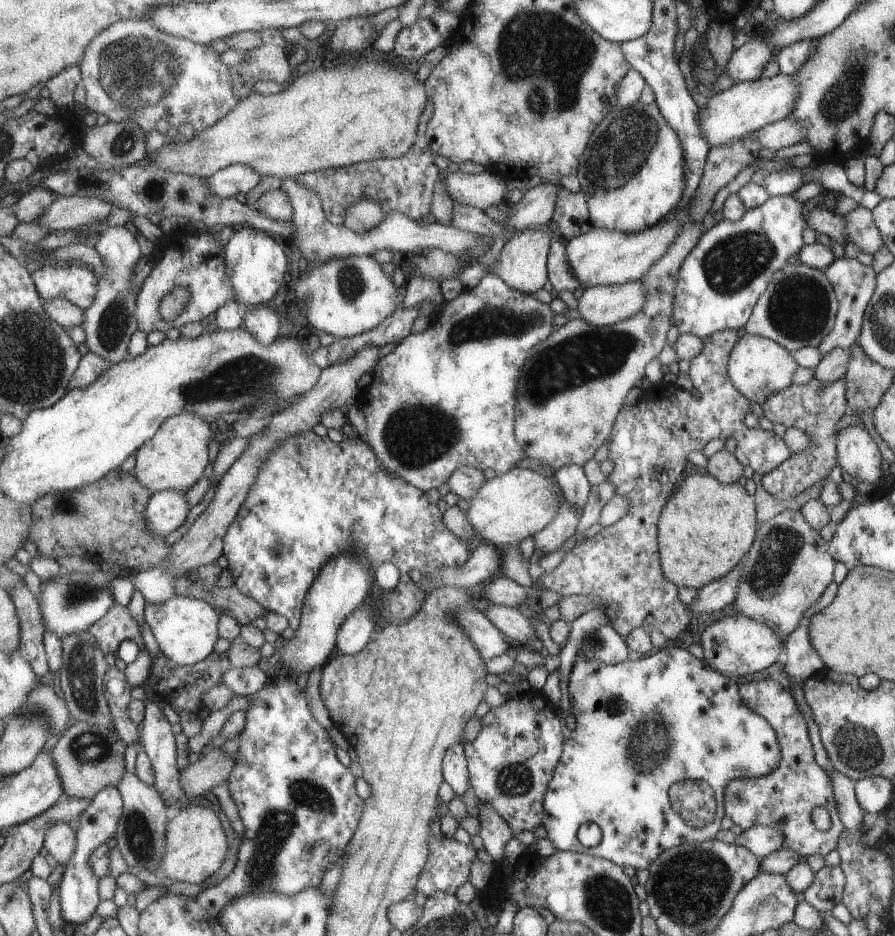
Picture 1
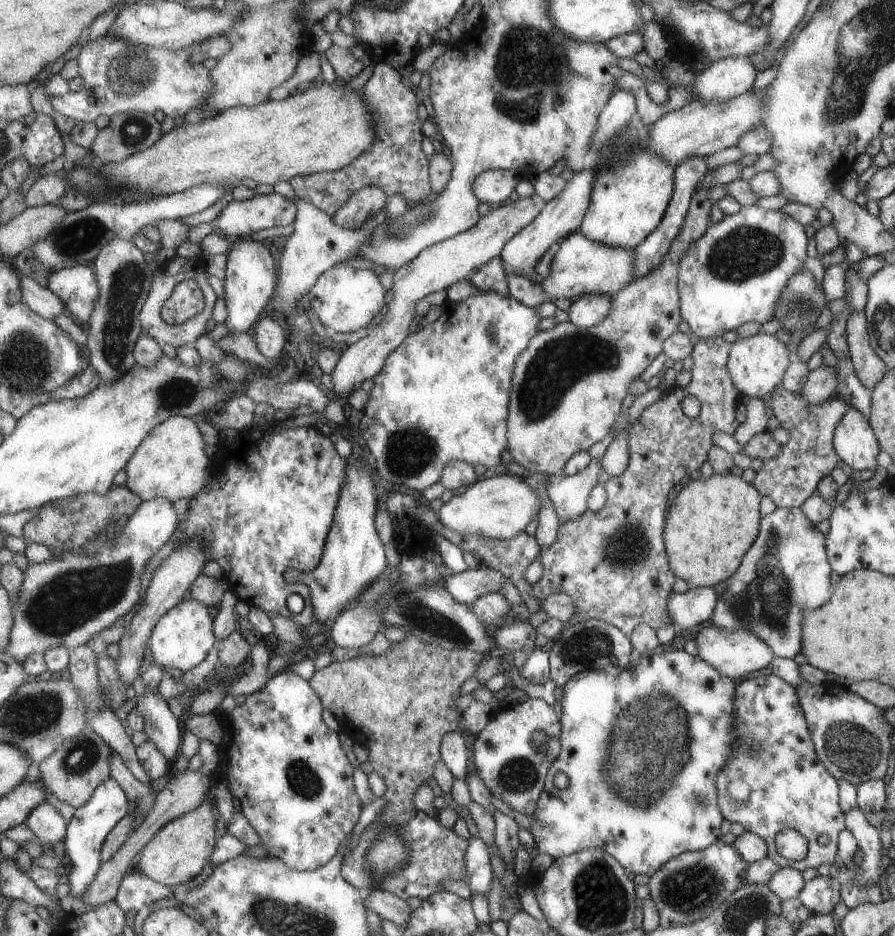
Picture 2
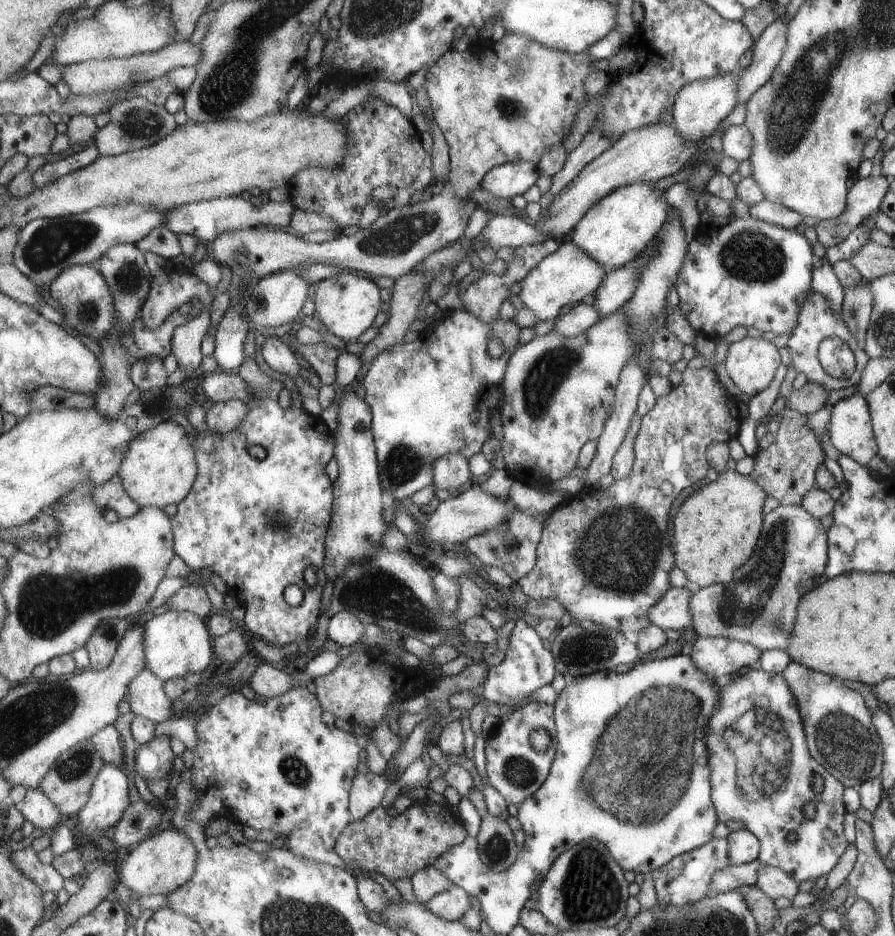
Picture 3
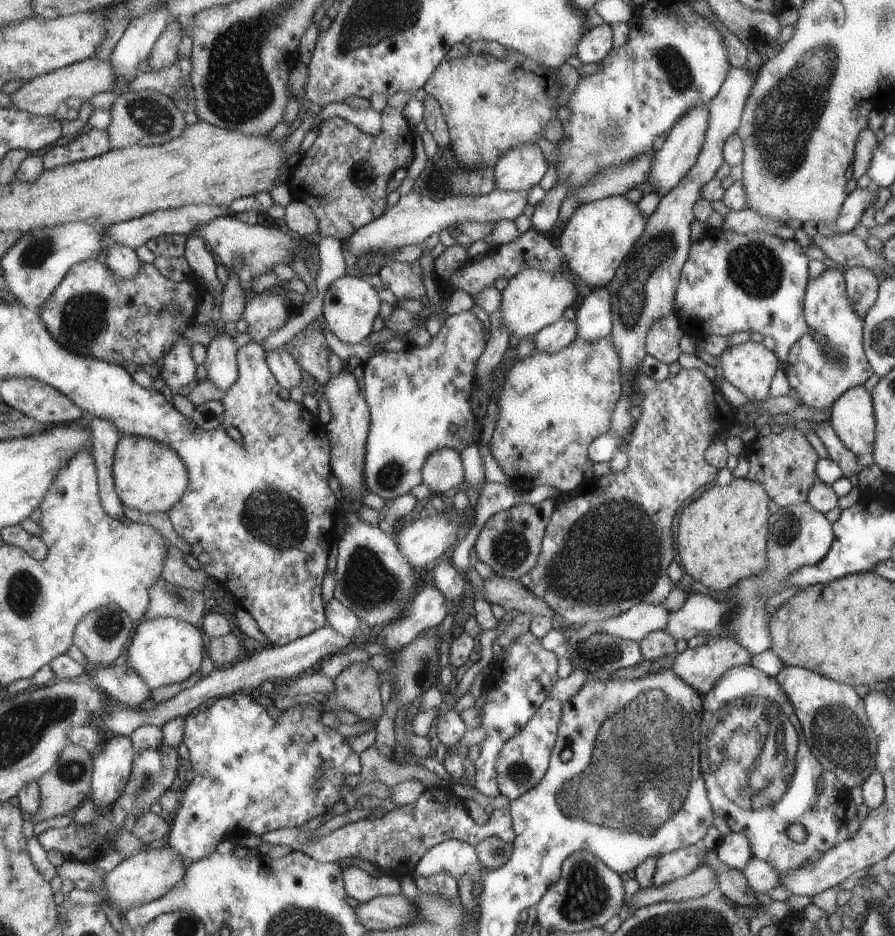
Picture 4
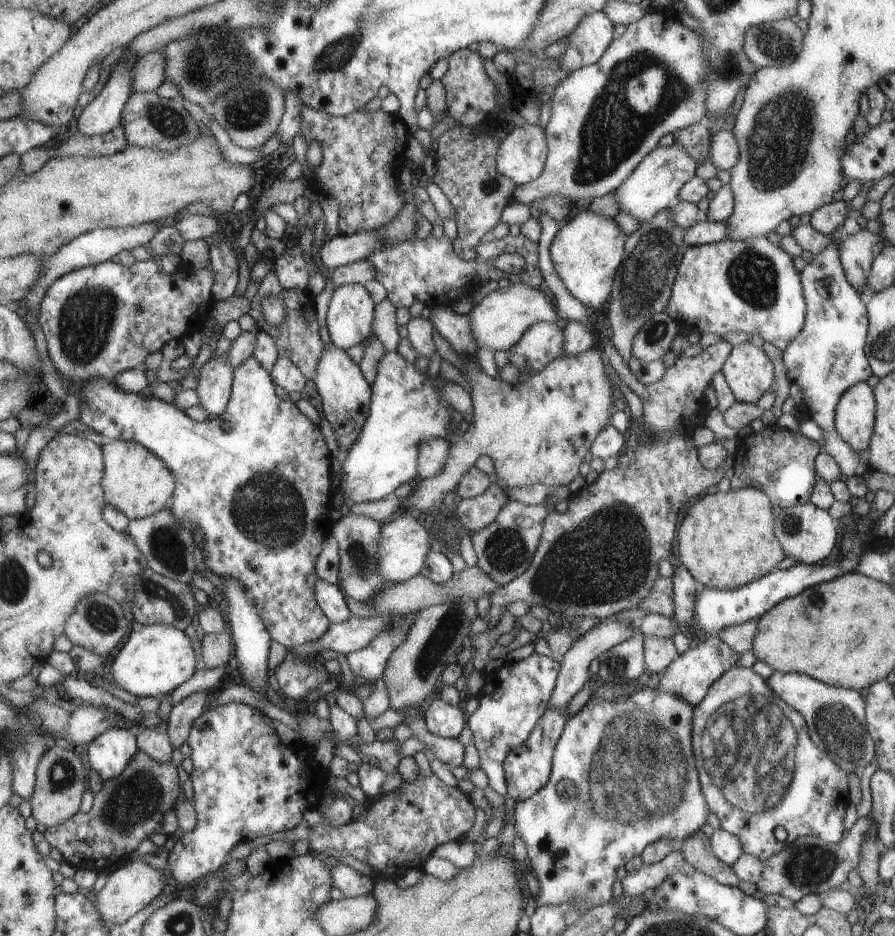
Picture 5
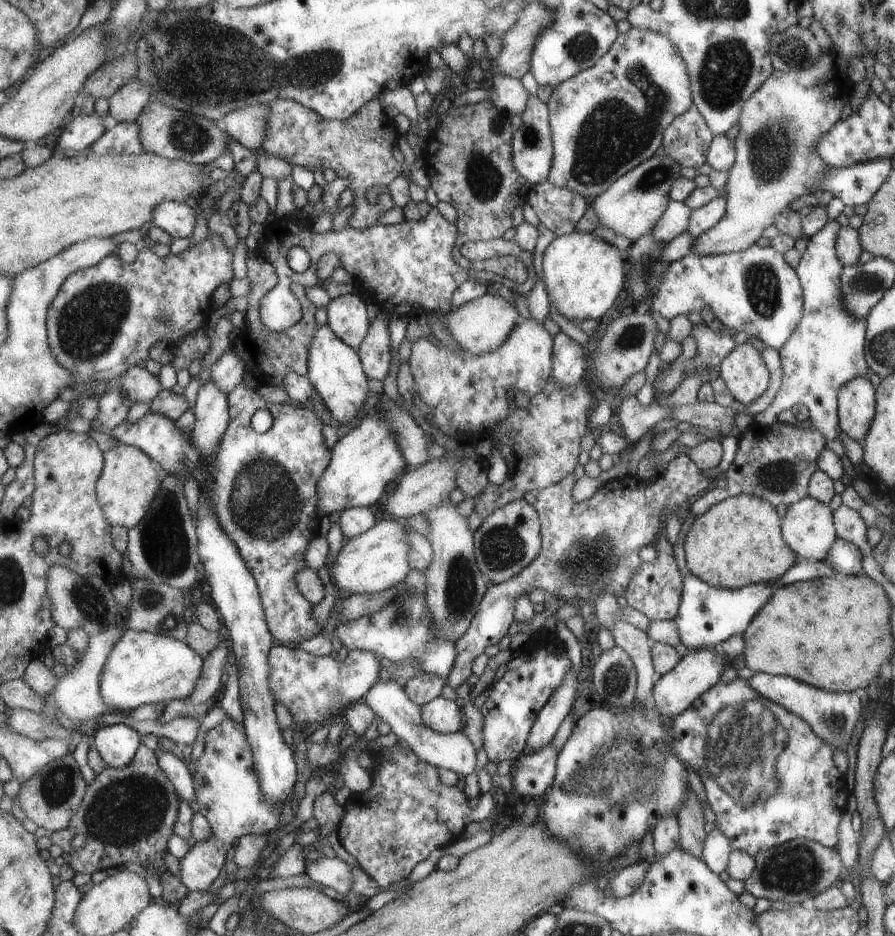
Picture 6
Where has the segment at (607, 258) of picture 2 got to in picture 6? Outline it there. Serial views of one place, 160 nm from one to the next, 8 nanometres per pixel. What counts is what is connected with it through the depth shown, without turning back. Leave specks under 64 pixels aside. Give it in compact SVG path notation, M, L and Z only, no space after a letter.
M491 293L482 294L457 308L450 309L445 318L446 331L456 340L459 348L476 355L498 349L520 321L515 305L512 306L503 298Z

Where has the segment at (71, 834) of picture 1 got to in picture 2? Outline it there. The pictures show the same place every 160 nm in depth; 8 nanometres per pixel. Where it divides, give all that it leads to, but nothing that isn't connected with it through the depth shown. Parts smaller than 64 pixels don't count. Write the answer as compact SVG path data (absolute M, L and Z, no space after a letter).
M43 802L29 814L26 824L39 836L44 846L56 850L62 849L70 822L61 816L53 804Z

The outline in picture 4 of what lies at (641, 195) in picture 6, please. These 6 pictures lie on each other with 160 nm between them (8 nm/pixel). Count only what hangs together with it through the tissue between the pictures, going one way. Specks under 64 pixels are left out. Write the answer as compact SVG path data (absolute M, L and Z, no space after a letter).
M707 104L694 106L682 117L679 117L675 124L671 125L663 143L658 145L657 150L652 155L652 168L646 182L655 184L653 192L663 196L665 192L677 185L684 174L695 164L705 142L705 134L708 128L708 110Z

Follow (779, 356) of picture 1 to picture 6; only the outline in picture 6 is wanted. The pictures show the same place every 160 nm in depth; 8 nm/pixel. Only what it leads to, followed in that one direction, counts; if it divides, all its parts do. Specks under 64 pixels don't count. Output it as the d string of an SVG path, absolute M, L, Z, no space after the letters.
M753 341L735 345L718 368L721 377L735 400L747 406L761 396L769 384L769 374Z

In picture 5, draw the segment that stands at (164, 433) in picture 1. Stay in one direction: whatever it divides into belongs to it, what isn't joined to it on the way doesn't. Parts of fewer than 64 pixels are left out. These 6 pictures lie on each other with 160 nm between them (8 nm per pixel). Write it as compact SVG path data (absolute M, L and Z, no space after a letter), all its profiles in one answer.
M113 441L105 445L102 486L107 505L123 512L130 521L145 519L169 505L175 493L175 476L169 466L137 442Z

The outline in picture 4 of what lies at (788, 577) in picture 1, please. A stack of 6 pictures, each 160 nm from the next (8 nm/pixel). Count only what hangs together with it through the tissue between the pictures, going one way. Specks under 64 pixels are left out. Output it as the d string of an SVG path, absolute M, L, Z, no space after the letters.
M807 501L803 503L790 504L784 507L779 507L776 512L767 517L769 523L769 536L766 538L766 558L767 563L763 569L751 576L739 579L734 582L728 589L725 590L725 596L722 599L715 600L707 594L693 591L688 594L683 605L677 611L671 611L668 616L665 629L675 641L680 638L689 640L692 636L703 636L705 639L717 637L730 633L732 638L742 644L752 656L757 653L762 653L770 648L771 634L767 630L772 618L770 612L765 608L765 601L771 598L774 594L781 592L784 586L779 585L779 581L785 579L795 569L804 566L817 564L823 557L826 556L833 544L834 533L832 523L826 518L826 515L816 511L814 507L809 506Z

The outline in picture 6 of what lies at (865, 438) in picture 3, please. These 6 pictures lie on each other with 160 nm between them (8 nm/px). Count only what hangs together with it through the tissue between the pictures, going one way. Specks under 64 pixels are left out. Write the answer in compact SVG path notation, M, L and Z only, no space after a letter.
M865 375L847 381L838 390L838 428L860 443L869 432L871 420L874 420L873 404L877 404L877 400L873 400L873 386Z

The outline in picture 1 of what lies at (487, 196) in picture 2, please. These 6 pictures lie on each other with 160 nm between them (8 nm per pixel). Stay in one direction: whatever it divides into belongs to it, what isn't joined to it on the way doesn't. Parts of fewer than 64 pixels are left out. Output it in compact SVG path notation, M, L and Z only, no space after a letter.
M487 170L474 175L461 171L448 173L444 185L453 203L469 205L482 211L491 204L501 207L506 200L505 178Z

